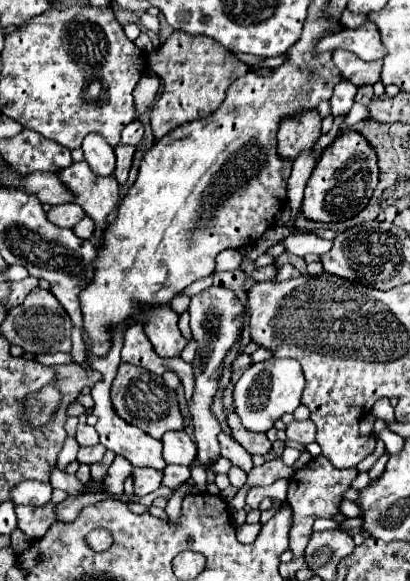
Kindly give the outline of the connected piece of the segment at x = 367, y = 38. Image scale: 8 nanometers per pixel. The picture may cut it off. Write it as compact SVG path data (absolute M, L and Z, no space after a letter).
M367 21L357 29L343 29L341 33L323 37L316 45L316 51L319 54L335 49L347 49L357 57L361 57L363 61L377 61L377 59L383 59L385 55L379 29L371 21Z

